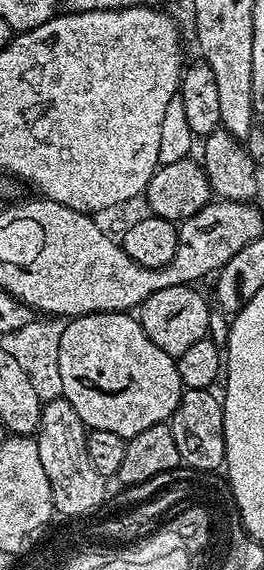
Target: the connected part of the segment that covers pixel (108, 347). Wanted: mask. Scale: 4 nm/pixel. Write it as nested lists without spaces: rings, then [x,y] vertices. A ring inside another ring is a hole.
[[[93,311],[90,315],[74,316],[61,333],[59,365],[62,398],[77,409],[77,417],[81,417],[83,424],[93,431],[105,429],[117,433],[125,440],[149,429],[149,425],[168,422],[185,390],[176,356],[157,349],[138,318],[122,311]]]

